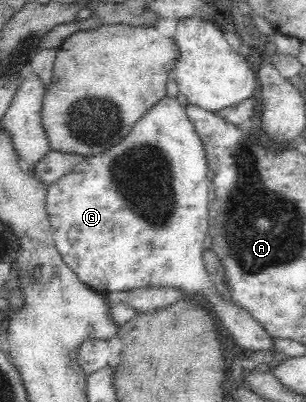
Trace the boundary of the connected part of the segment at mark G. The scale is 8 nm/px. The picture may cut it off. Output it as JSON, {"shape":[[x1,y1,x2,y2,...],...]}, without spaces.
{"shape":[[169,96,162,97,155,107,152,107,146,112,139,122,132,128,128,135,121,139,114,147,110,147,94,157,85,157,81,163,78,163,74,170,64,178,58,179,47,186,47,200,46,209,49,217,50,225,55,237,55,246,64,263,78,276,78,279,88,286,88,288,100,292,102,294,112,293,115,291,130,291,133,289,142,289,145,287,168,287,176,288,184,295,197,295,198,301,203,299,205,301,206,309,212,312,216,321,224,325,228,333,236,340,236,345,240,345,244,349,245,354,254,351,266,351,266,349,275,349,272,346,271,335,264,329,257,319,254,319,248,311,240,308,234,303,230,297,224,295,219,283,206,271,206,266,203,258,204,239,208,235,209,219,208,219,208,202,209,202,209,185,210,180,207,178,209,175,207,169,207,159,202,142,192,122,188,119,185,108,180,105,176,98]]}

